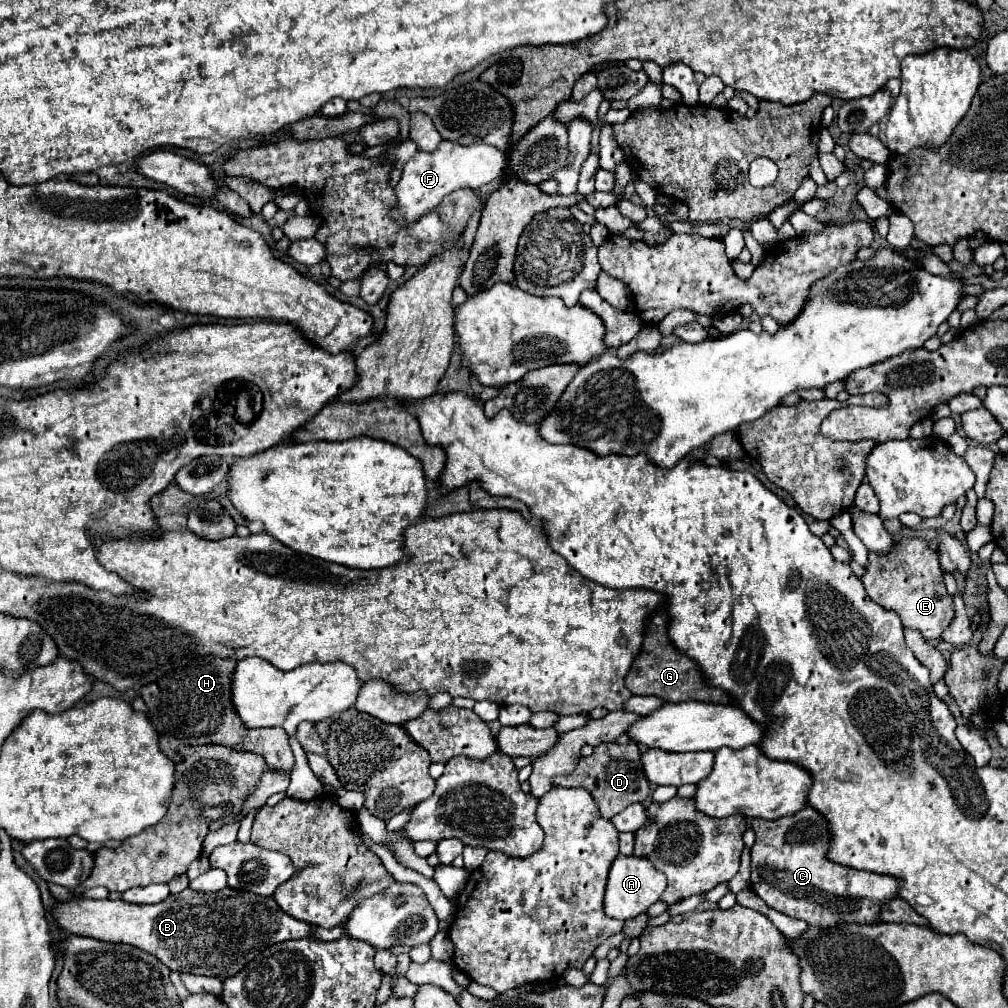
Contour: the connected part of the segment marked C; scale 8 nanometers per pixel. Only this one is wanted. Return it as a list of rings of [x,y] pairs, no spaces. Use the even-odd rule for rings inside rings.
[[[805,807],[791,817],[775,821],[753,819],[751,827],[757,835],[751,847],[751,887],[753,891],[767,887],[767,897],[761,897],[767,907],[821,929],[841,923],[883,923],[879,911],[883,903],[895,899],[901,881],[829,861],[829,823],[817,809]]]

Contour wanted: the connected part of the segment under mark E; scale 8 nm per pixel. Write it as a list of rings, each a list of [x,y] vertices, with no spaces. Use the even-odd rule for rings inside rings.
[[[903,537],[897,541],[891,555],[869,555],[869,567],[861,581],[877,605],[895,611],[905,629],[921,631],[927,641],[939,639],[955,617],[953,597],[943,585],[943,571],[937,561],[937,553],[929,549],[923,539]]]

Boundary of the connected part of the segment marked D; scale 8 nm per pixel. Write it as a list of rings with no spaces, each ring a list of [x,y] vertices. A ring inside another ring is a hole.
[[[601,743],[601,745],[593,747],[593,753],[589,757],[579,759],[575,773],[571,773],[567,777],[553,779],[553,785],[585,787],[593,795],[593,799],[599,807],[599,813],[605,819],[611,819],[613,815],[621,813],[631,803],[645,801],[651,793],[651,783],[647,781],[645,771],[641,769],[641,751],[635,743],[629,743],[629,745]]]

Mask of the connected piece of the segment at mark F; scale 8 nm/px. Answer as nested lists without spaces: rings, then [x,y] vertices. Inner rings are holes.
[[[441,141],[441,145],[433,153],[421,153],[417,151],[403,167],[399,183],[393,187],[397,203],[391,207],[389,217],[397,221],[401,227],[409,227],[415,221],[419,221],[425,213],[431,213],[437,209],[437,205],[443,201],[447,193],[453,193],[455,189],[481,189],[481,185],[493,183],[505,167],[505,155],[491,147],[491,145],[469,145],[463,147],[459,143]]]

